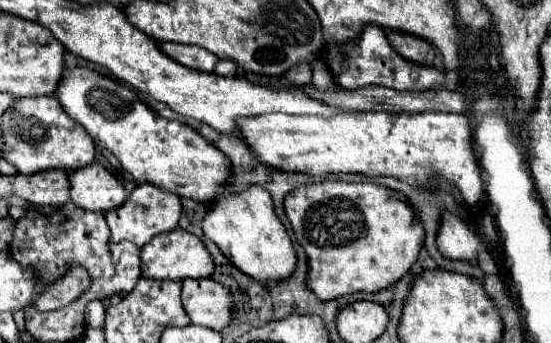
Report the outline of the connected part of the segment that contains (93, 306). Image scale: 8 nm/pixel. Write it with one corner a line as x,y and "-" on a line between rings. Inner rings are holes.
91,301
87,305
85,311
85,319
87,319
87,327
103,327
105,325
105,307
101,301

